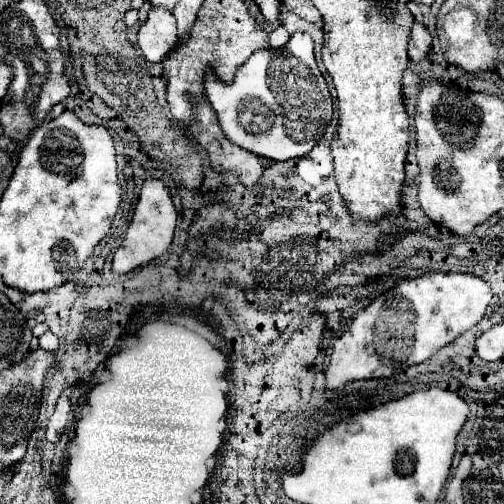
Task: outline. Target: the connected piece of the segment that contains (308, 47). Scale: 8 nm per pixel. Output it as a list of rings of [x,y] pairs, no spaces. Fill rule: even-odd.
[[[305,32],[293,34],[279,50],[255,52],[237,70],[233,84],[223,84],[209,74],[205,90],[225,136],[239,148],[275,162],[309,154],[325,134],[333,114],[329,88],[313,56],[313,40]]]

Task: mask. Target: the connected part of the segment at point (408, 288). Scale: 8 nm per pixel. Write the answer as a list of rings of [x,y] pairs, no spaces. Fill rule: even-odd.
[[[425,274],[415,280],[399,282],[395,288],[379,294],[365,310],[357,312],[351,320],[347,330],[335,340],[331,364],[325,372],[327,390],[339,390],[357,380],[371,380],[371,378],[389,378],[403,368],[413,364],[421,364],[423,360],[431,358],[443,346],[459,338],[463,332],[471,330],[475,324],[481,322],[485,310],[491,302],[491,288],[485,280],[473,274]]]

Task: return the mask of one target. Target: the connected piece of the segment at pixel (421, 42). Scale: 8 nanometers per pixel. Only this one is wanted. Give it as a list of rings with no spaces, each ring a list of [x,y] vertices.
[[[413,22],[413,28],[411,28],[411,40],[409,40],[409,58],[413,62],[421,62],[427,58],[429,50],[431,50],[431,34],[427,32],[427,28],[419,22]]]

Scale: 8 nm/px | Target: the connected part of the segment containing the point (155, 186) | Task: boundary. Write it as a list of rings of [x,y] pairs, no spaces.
[[[153,178],[145,180],[139,202],[133,212],[133,220],[125,232],[121,246],[115,250],[115,256],[111,262],[111,272],[115,276],[121,276],[121,274],[133,272],[135,268],[159,258],[171,246],[175,224],[177,224],[177,212],[175,212],[175,206],[171,202],[171,196],[169,196],[169,190],[165,188],[165,184],[161,180],[153,180]]]

